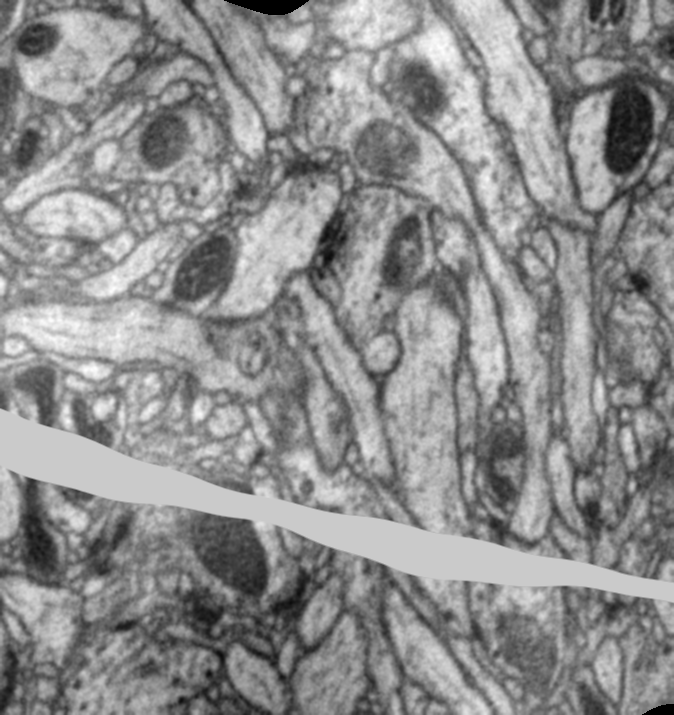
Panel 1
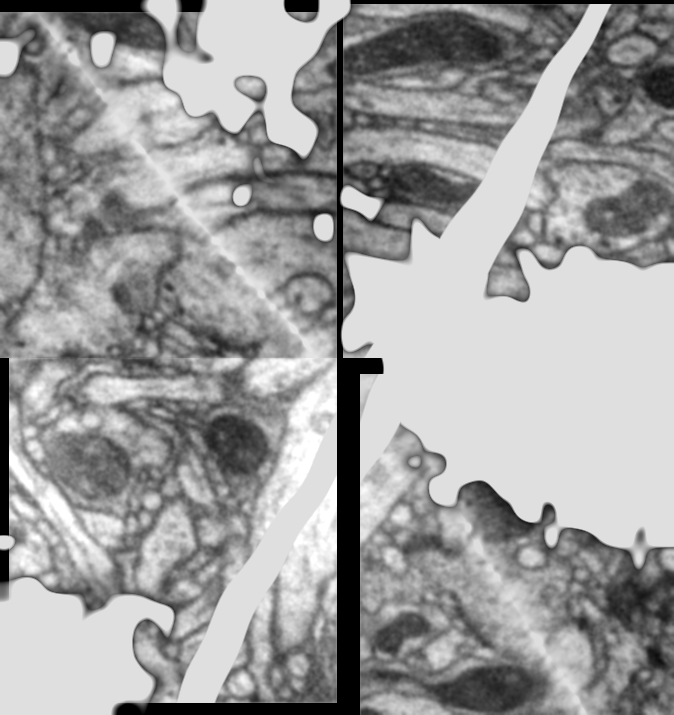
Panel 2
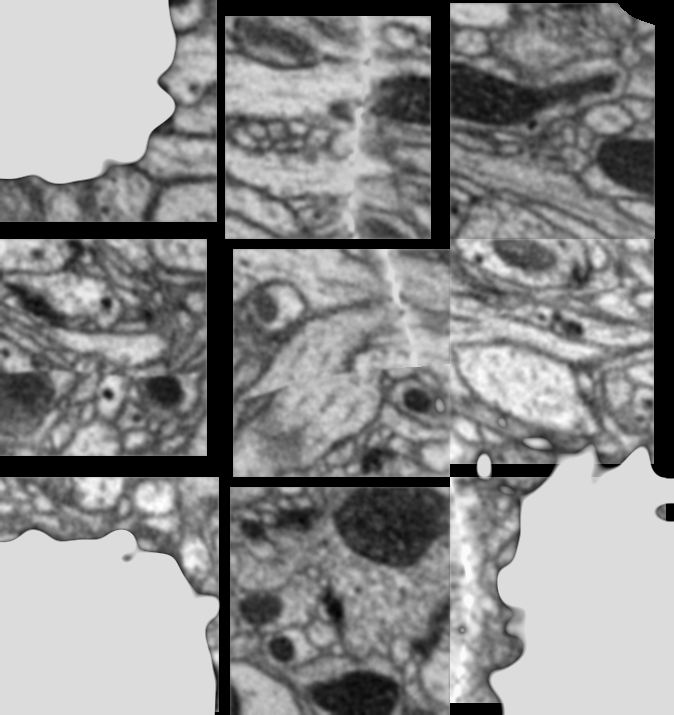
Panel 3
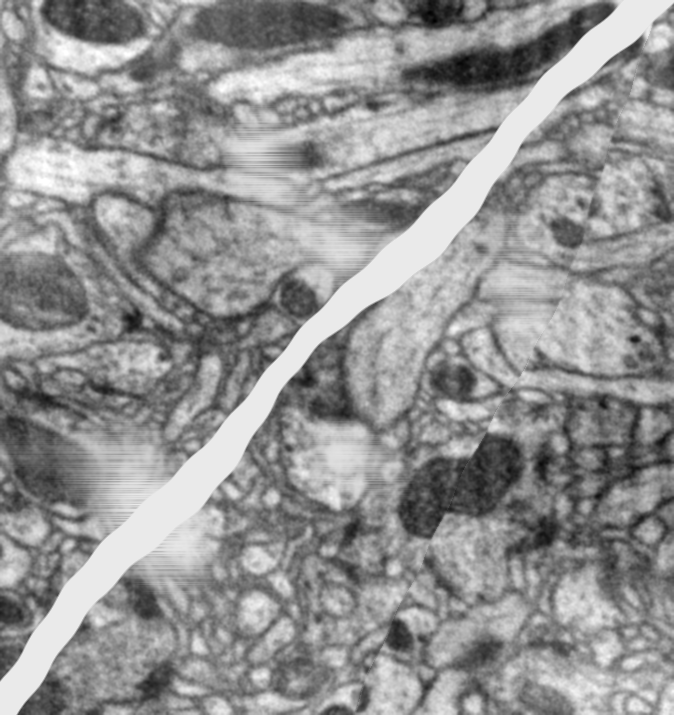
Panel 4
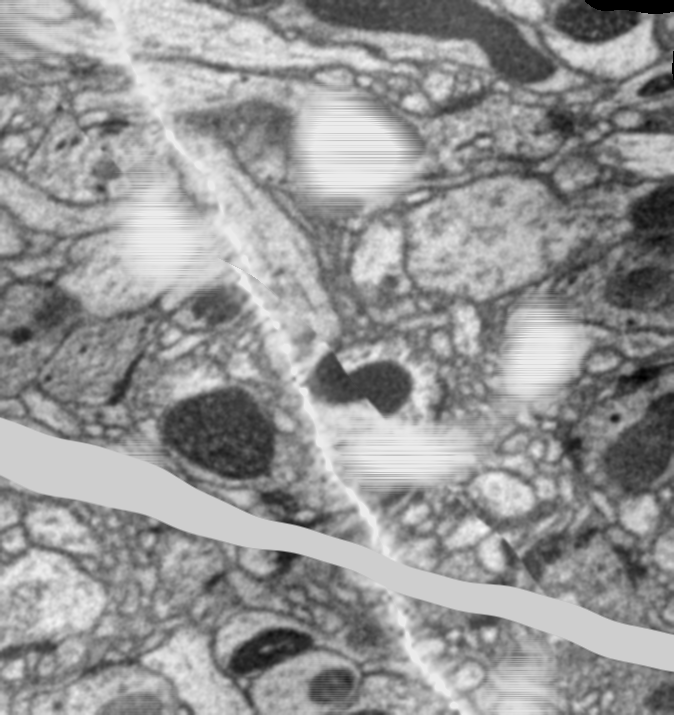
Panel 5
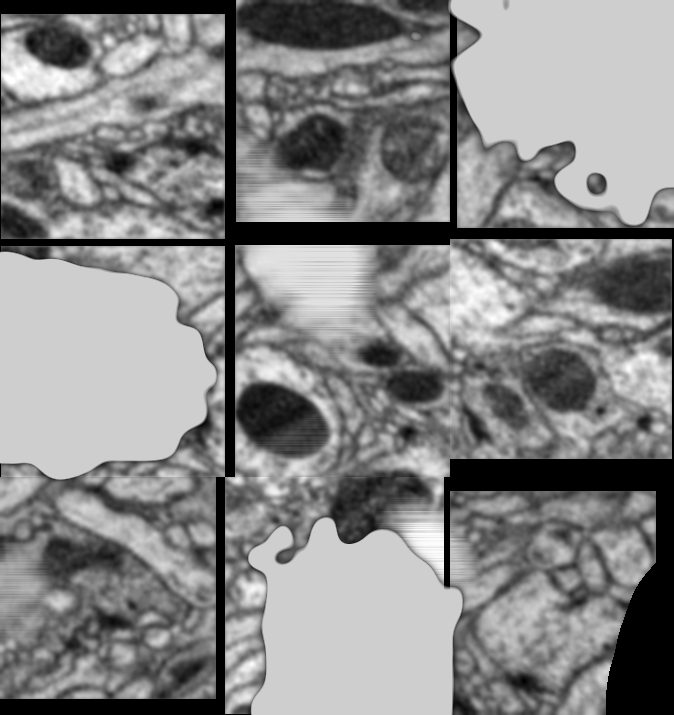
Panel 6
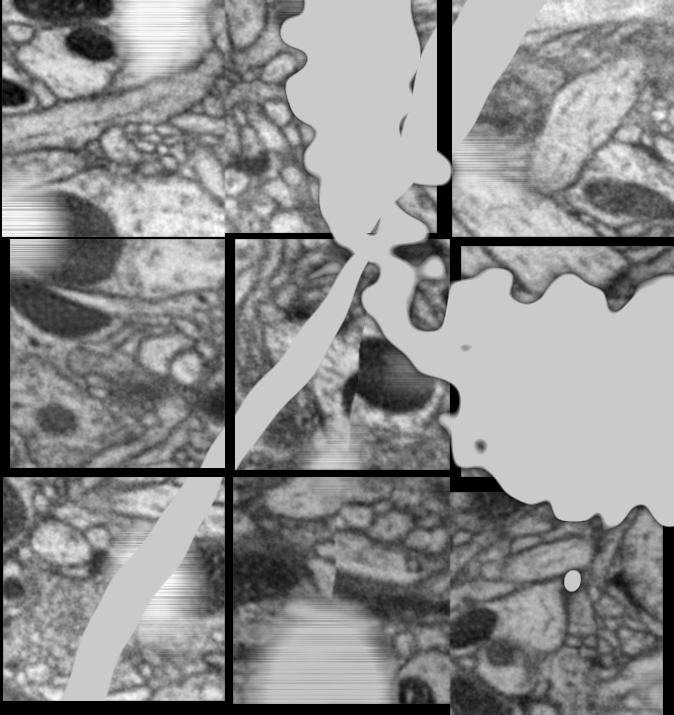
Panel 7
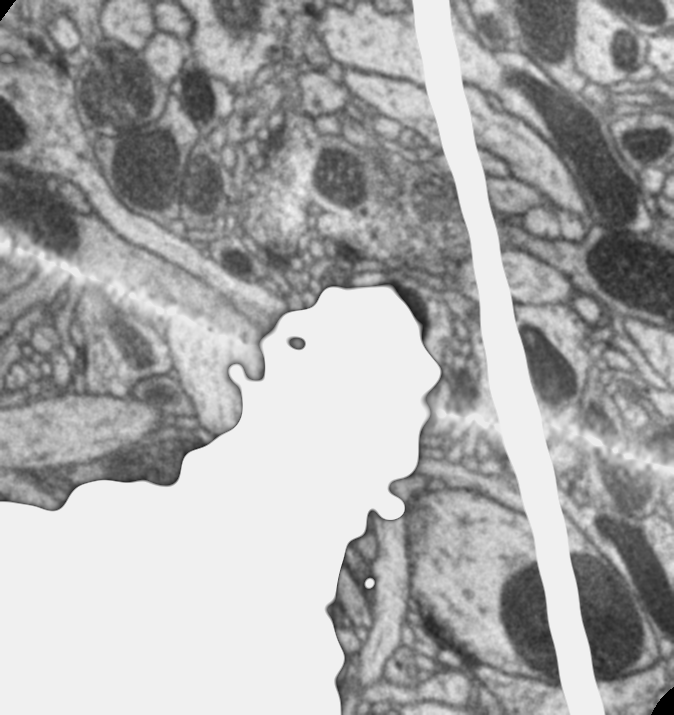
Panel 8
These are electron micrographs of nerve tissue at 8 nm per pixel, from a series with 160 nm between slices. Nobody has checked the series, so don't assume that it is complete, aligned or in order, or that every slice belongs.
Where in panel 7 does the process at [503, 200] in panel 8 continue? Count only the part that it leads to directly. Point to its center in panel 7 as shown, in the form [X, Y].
[390, 528]

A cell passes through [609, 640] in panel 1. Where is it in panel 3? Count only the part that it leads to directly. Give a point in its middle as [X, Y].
[647, 214]

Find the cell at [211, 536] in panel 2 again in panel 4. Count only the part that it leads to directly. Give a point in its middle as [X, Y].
[254, 560]

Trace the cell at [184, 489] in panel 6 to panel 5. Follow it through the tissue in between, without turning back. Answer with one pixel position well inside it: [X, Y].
[508, 499]

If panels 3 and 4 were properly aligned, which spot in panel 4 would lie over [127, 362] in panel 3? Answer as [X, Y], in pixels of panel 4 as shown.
[212, 414]

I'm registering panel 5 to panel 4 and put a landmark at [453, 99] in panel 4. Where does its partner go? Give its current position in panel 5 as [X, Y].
[231, 88]

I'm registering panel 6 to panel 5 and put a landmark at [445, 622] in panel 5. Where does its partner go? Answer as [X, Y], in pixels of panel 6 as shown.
[153, 616]

